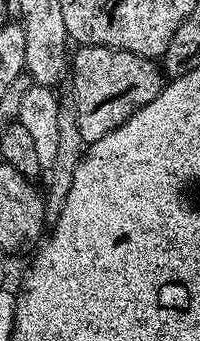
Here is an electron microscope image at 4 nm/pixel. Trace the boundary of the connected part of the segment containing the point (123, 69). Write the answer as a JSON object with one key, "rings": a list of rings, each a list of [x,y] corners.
{"rings":[[[105,45],[80,46],[71,57],[71,92],[75,95],[75,119],[79,123],[79,135],[83,135],[86,143],[92,143],[103,139],[111,131],[115,131],[135,111],[147,107],[155,95],[159,95],[163,88],[163,73],[156,60],[140,57],[134,53],[128,53],[122,49],[109,49]]]}

